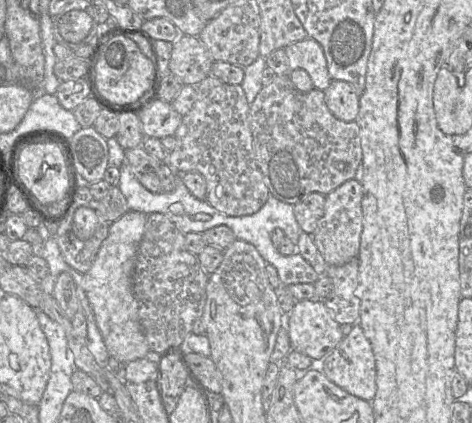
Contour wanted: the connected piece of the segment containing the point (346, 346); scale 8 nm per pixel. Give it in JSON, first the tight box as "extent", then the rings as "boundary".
{"extent":[316,317,377,402],"boundary":[[[359,317],[354,321],[349,334],[343,337],[336,348],[320,363],[316,363],[323,374],[346,392],[371,402],[377,391],[376,362],[372,346],[366,338]]]}

